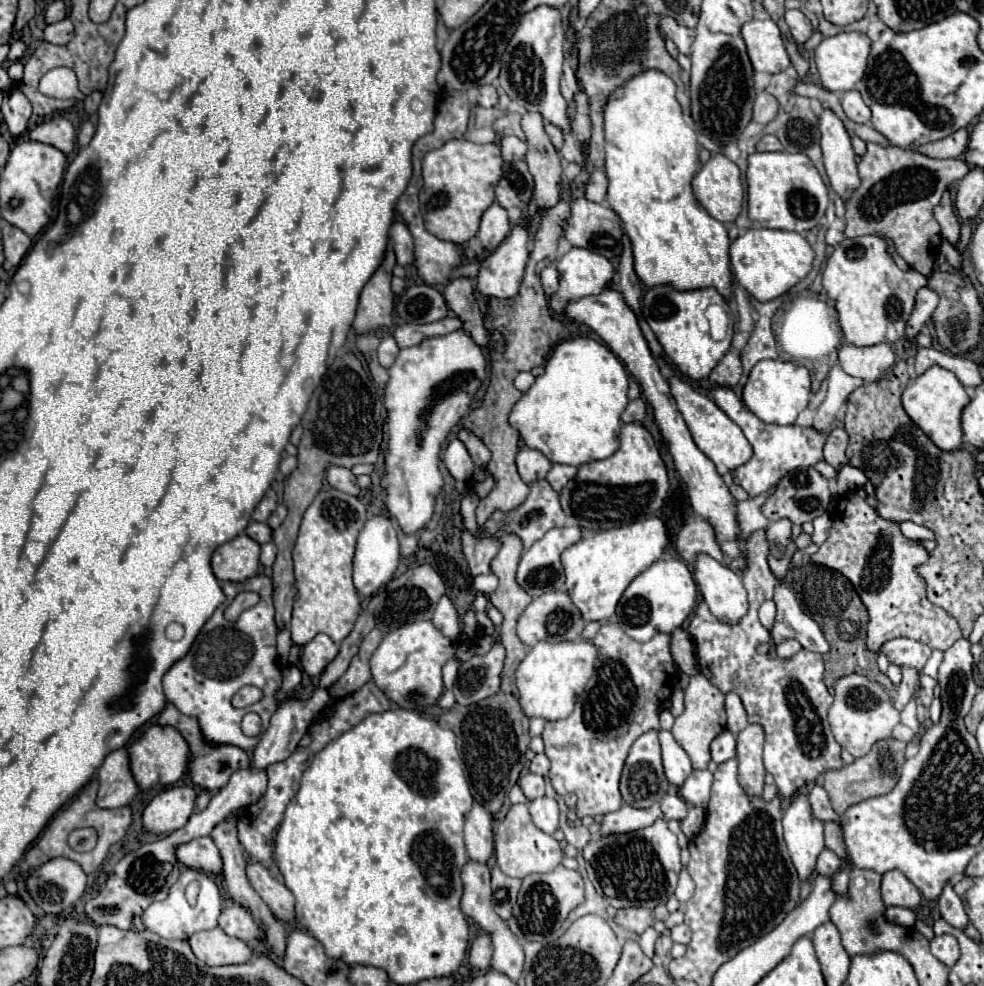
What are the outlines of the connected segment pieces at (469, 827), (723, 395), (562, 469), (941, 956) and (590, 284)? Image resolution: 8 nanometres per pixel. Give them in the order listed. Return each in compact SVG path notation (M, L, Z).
M474 802L472 810L464 816L466 852L476 862L488 862L494 852L492 822L494 822L492 814L486 812L478 802Z
M714 388L712 390L712 400L742 428L742 432L746 434L746 438L750 440L752 448L754 448L754 456L750 462L746 462L744 466L736 468L734 474L734 482L740 484L750 498L764 494L766 490L770 490L772 486L778 484L778 480L788 474L794 468L802 468L802 466L814 466L816 462L822 460L822 448L826 442L828 434L816 432L814 428L800 428L800 426L778 426L778 424L766 424L760 418L756 418L742 402L740 398L728 390L728 388Z
M554 464L554 466L550 468L550 474L546 476L546 480L550 482L550 486L552 486L556 492L560 492L560 490L568 484L568 480L572 480L572 478L576 476L576 472L578 472L578 468L574 468L574 466Z
M942 934L942 936L936 936L932 942L930 942L930 950L932 954L946 966L954 966L958 956L960 956L960 950L958 950L958 942L954 936L948 936L948 934Z
M572 248L558 260L556 270L560 274L560 288L550 298L550 306L558 314L564 312L570 300L600 294L614 276L610 260L586 248Z

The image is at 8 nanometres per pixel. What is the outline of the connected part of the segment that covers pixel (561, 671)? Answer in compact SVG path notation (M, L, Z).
M590 640L576 642L538 642L530 648L528 656L516 670L516 686L520 692L520 706L524 712L534 718L560 720L568 718L574 710L576 698L582 694L590 674L594 672L594 662L598 660L598 646Z

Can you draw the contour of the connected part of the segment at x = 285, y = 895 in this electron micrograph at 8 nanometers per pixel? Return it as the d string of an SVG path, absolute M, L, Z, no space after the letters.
M248 864L246 868L248 872L248 880L252 884L252 888L260 894L260 898L268 904L268 908L272 910L272 914L280 920L280 922L288 922L292 924L296 920L294 914L294 896L292 892L276 882L268 870L262 864Z

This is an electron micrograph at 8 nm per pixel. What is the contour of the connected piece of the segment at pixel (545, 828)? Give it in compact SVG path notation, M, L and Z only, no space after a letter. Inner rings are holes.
M542 796L528 804L532 822L546 834L554 834L558 830L558 802L554 798Z

